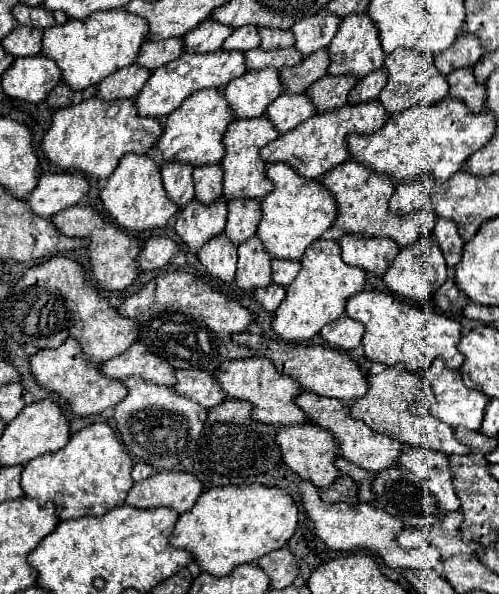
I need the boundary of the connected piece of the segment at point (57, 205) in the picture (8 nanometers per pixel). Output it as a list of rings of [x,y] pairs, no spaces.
[[[47,173],[37,189],[27,197],[27,203],[41,217],[53,217],[59,211],[77,205],[89,193],[87,177],[79,173]]]

